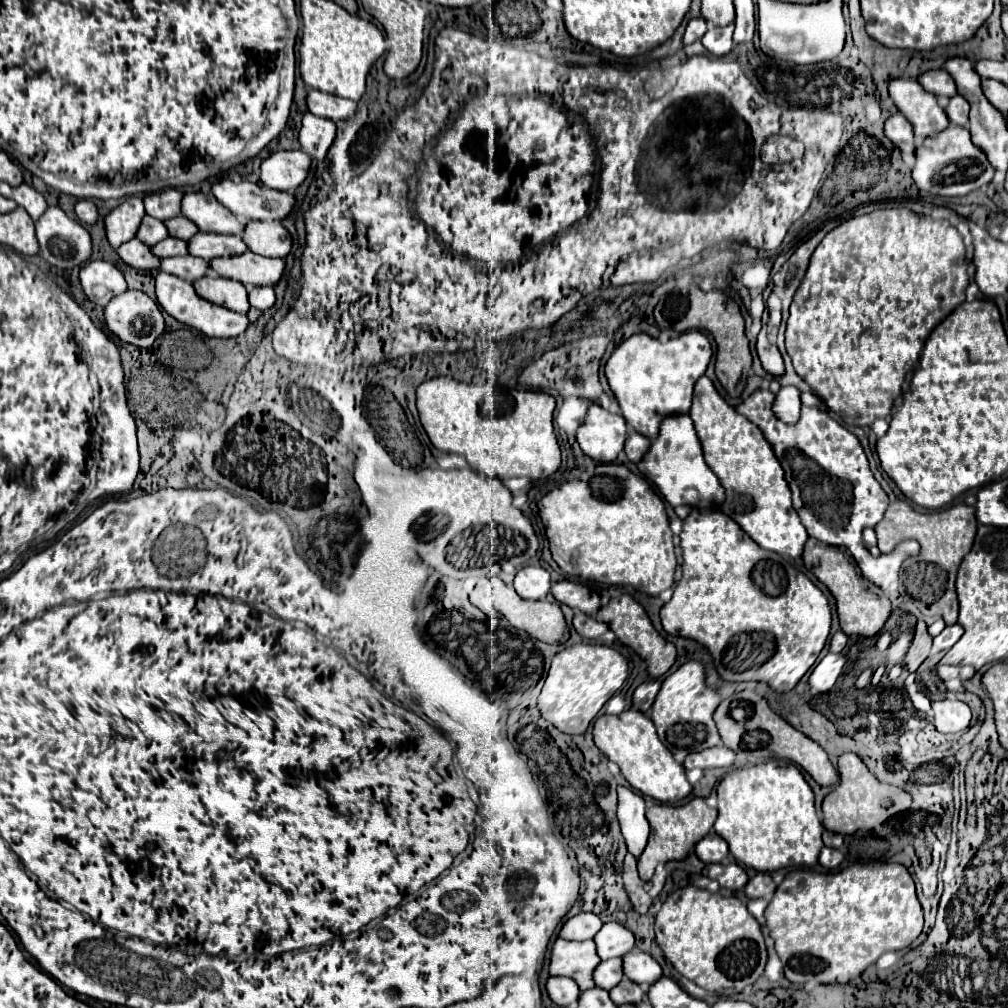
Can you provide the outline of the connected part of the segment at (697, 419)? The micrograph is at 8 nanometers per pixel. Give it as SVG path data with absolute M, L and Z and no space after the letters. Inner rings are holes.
M707 376L699 378L695 384L689 416L701 440L705 462L725 488L725 502L719 510L735 520L761 548L799 558L809 536L791 504L791 490L783 478L783 468L761 430L745 416L737 414L717 394Z

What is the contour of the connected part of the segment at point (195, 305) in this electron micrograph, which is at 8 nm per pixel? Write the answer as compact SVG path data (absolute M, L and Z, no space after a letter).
M169 274L157 276L157 302L177 322L187 324L191 328L197 328L199 332L203 332L209 338L235 338L235 336L243 334L245 328L249 326L247 314L237 314L237 312L231 312L227 308L219 308L219 306L199 298L193 290L193 284L183 282L181 278L175 278Z

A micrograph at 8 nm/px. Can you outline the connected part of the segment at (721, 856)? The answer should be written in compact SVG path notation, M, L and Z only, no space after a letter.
M711 832L711 834L707 834L705 838L701 838L701 840L697 842L695 854L699 856L701 862L713 864L713 862L725 860L725 858L729 856L729 848L727 848L727 842L725 842L719 834Z

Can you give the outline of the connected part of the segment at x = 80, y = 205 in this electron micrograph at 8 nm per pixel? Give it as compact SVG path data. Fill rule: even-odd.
M77 200L75 204L75 214L79 222L83 224L93 224L97 220L97 206L91 200Z

